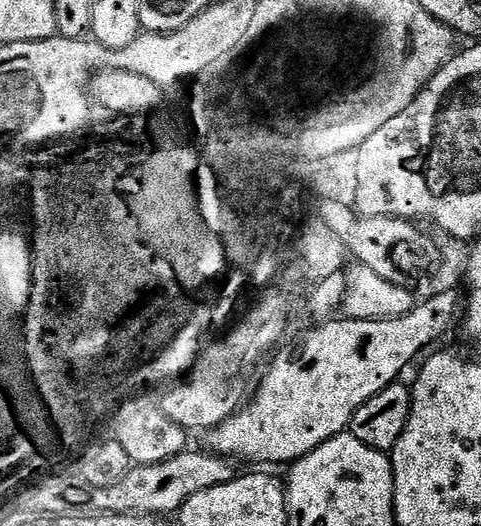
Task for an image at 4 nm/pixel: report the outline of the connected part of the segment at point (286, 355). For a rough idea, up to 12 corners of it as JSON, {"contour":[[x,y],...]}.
{"contour":[[455,289],[282,347],[218,456],[281,464],[342,435],[458,323]]}

